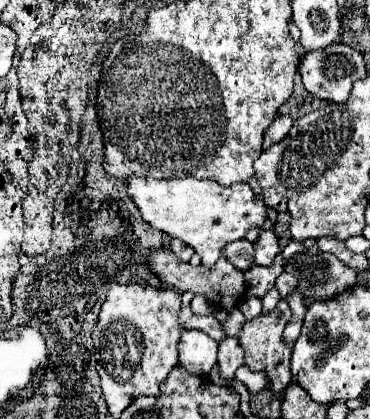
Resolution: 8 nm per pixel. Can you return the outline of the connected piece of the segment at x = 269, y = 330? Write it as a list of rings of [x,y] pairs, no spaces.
[[[285,299],[277,303],[277,311],[261,313],[259,317],[247,321],[243,325],[243,331],[239,335],[239,343],[245,349],[245,365],[251,371],[265,371],[269,377],[269,383],[275,391],[283,391],[291,383],[291,371],[289,371],[289,359],[291,349],[283,343],[283,329],[291,319],[291,309]]]

